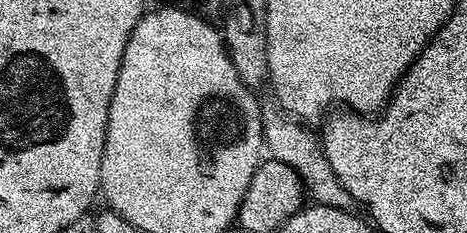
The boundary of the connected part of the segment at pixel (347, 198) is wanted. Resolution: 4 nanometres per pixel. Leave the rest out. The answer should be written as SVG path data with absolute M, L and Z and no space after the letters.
M264 106L262 112L263 145L266 154L272 159L289 165L299 174L310 202L329 205L329 209L352 210L356 206L353 193L349 193L349 189L345 189L345 185L341 185L341 181L337 181L337 173L333 173L333 165L329 165L329 161L323 152L320 136L316 132L314 135L307 128L310 126L306 122L284 113L278 106Z

